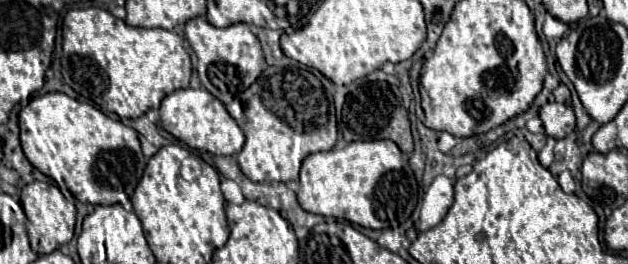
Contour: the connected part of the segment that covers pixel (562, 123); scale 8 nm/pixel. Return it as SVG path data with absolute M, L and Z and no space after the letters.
M552 101L552 103L546 103L540 111L542 111L542 123L546 129L546 135L554 139L564 139L576 129L574 109L570 105Z

